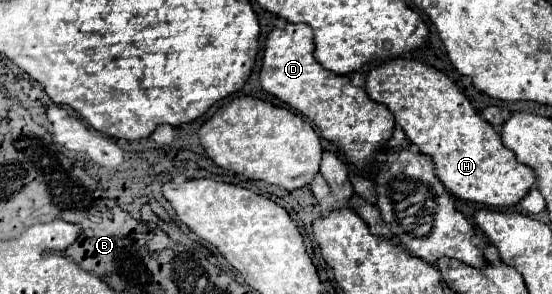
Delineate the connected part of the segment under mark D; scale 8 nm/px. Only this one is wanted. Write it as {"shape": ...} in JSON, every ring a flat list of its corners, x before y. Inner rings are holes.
{"shape":[[285,22,283,28,275,26,269,32,259,80,265,92,307,116,323,132,323,138,339,146,353,164,365,166,371,162,373,152,391,138,395,120,389,108,371,100,363,88,355,88,347,74,333,74,313,58,313,30,307,24],[331,76,335,76,335,82,327,82]]}

